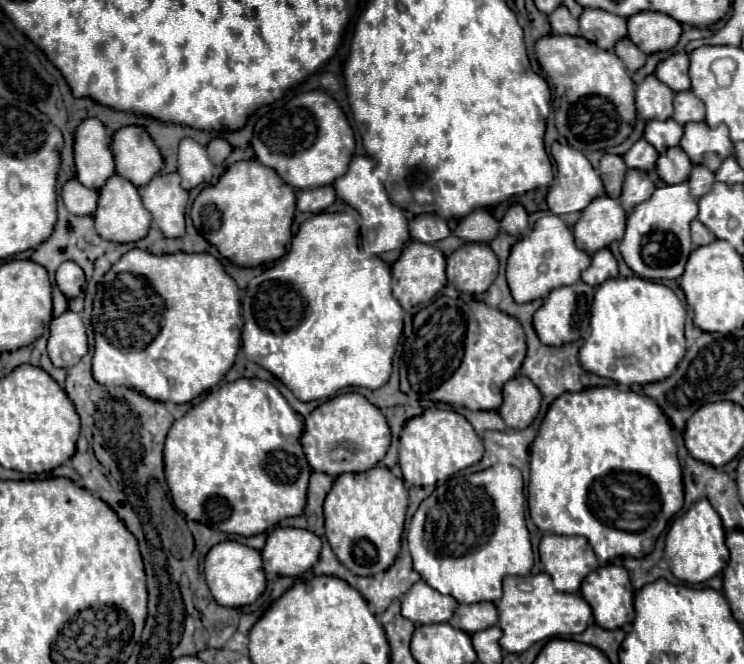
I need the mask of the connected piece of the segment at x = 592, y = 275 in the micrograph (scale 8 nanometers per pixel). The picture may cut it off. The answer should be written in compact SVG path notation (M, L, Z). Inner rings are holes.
M606 247L592 255L590 267L582 271L582 281L586 281L592 287L594 285L598 287L600 283L604 283L610 277L618 277L618 261L614 259L612 251Z

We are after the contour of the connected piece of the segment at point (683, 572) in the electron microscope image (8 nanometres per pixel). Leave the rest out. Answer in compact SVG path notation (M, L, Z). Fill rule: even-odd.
M706 499L696 501L688 511L684 511L682 515L678 515L672 521L672 525L666 533L664 559L668 561L670 571L686 583L702 583L702 581L722 573L722 569L726 567L726 561L728 561L728 549L724 545L722 521L720 521L718 513L714 511L714 507L710 505L710 501L706 501Z

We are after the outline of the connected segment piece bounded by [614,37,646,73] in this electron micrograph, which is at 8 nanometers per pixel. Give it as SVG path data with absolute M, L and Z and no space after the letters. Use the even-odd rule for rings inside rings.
M628 37L620 39L614 47L614 51L618 53L618 57L624 61L624 65L628 67L628 71L638 71L644 63L646 63L646 53L642 53Z

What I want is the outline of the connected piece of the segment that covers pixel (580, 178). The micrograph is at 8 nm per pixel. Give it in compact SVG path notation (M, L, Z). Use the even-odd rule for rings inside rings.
M554 143L552 149L550 149L550 153L552 153L554 161L556 161L556 177L554 177L552 187L550 187L548 193L546 193L548 209L550 209L554 215L582 211L594 197L598 197L598 195L604 191L598 173L596 173L594 167L590 165L590 161L584 157L584 153L578 151L578 149L574 149L574 147L570 147L570 145Z

